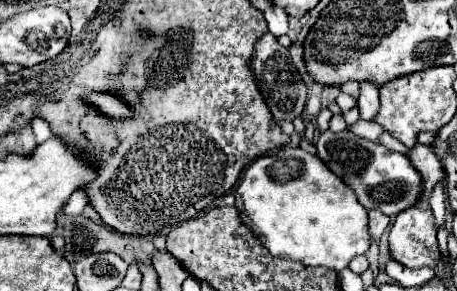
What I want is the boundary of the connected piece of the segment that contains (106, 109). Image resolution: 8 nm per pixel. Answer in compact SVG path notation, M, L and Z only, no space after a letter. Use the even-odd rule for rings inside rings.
M88 94L88 102L110 118L130 118L132 112L116 94Z

